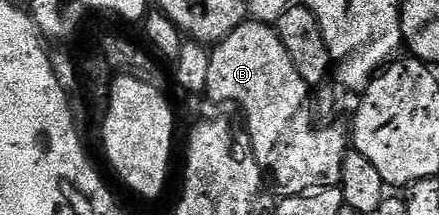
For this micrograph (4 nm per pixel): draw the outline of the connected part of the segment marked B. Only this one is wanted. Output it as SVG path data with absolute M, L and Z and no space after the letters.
M247 19L243 25L236 27L236 31L232 31L232 35L228 35L223 41L218 42L209 50L210 62L208 63L208 83L206 84L205 96L211 97L214 101L235 101L242 108L242 113L246 116L245 132L250 138L250 146L256 155L258 165L262 168L263 174L268 178L269 184L279 189L282 197L291 197L292 195L300 195L301 193L310 193L313 189L333 189L342 180L342 163L348 152L348 133L334 123L326 123L323 129L317 129L314 126L315 118L305 113L306 104L308 106L312 101L312 89L306 85L304 79L300 77L300 72L296 71L296 66L292 59L289 58L288 51L285 50L284 43L281 42L280 35L277 33L273 24Z

